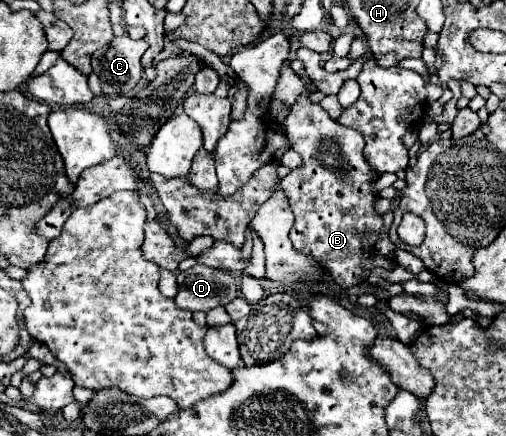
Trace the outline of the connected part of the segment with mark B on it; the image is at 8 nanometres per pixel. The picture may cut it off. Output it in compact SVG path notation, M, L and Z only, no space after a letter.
M308 90L302 92L290 116L284 120L290 146L302 156L302 166L280 180L296 216L290 240L298 252L320 260L334 282L348 290L360 282L364 270L362 254L374 250L382 228L382 218L374 210L374 200L378 200L378 196L370 192L376 174L372 174L372 168L368 168L362 156L364 140L358 132L332 120L320 104L308 100L308 94Z

